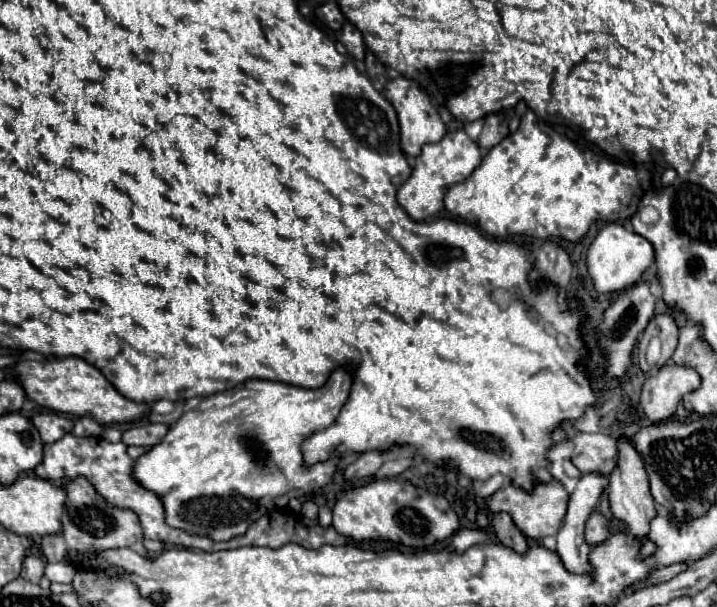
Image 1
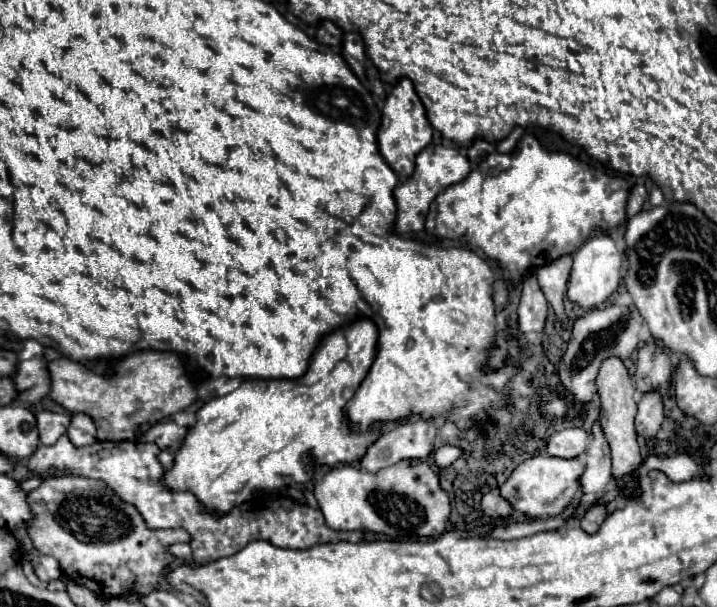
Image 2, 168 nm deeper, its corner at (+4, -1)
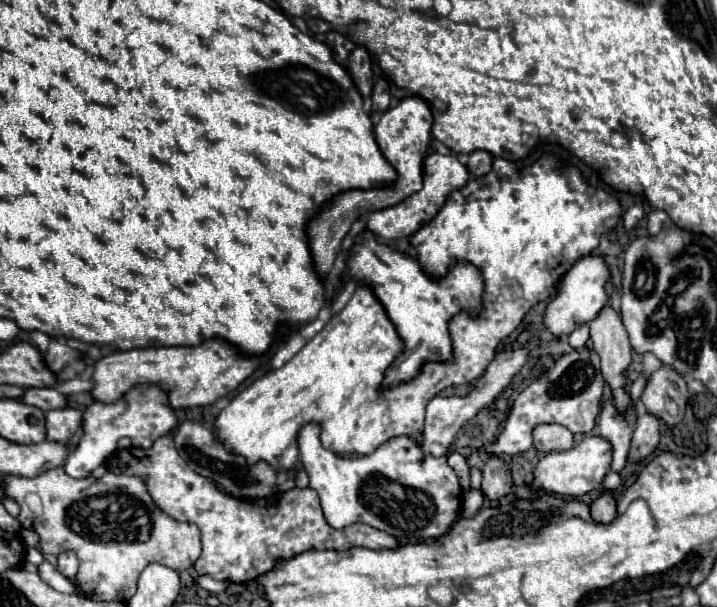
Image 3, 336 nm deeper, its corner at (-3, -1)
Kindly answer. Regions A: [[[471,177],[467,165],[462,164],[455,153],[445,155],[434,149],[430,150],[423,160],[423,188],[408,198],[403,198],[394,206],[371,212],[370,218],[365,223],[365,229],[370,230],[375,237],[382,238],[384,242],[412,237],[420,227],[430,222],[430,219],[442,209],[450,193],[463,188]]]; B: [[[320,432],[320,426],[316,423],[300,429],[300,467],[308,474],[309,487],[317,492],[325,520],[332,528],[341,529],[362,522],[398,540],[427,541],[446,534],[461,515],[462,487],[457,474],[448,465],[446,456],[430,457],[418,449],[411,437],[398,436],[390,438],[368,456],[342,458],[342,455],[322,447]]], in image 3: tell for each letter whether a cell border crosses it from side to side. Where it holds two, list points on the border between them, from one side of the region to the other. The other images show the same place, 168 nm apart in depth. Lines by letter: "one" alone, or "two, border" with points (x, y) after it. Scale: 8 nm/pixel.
A: one
B: one

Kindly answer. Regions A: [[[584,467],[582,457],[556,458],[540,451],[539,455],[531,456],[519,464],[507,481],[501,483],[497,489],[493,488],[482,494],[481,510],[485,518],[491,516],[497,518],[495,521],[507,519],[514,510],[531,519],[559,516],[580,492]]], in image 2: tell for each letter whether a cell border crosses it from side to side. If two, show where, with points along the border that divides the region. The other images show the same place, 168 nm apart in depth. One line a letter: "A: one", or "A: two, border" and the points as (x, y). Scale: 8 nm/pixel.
A: two, border (497, 489), (506, 499), (514, 509)

